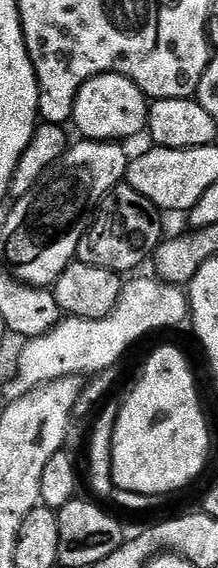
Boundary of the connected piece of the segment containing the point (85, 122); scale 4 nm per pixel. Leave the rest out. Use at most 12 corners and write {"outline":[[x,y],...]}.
{"outline":[[98,74],[80,88],[83,139],[121,143],[146,130],[148,99],[132,80]]}

